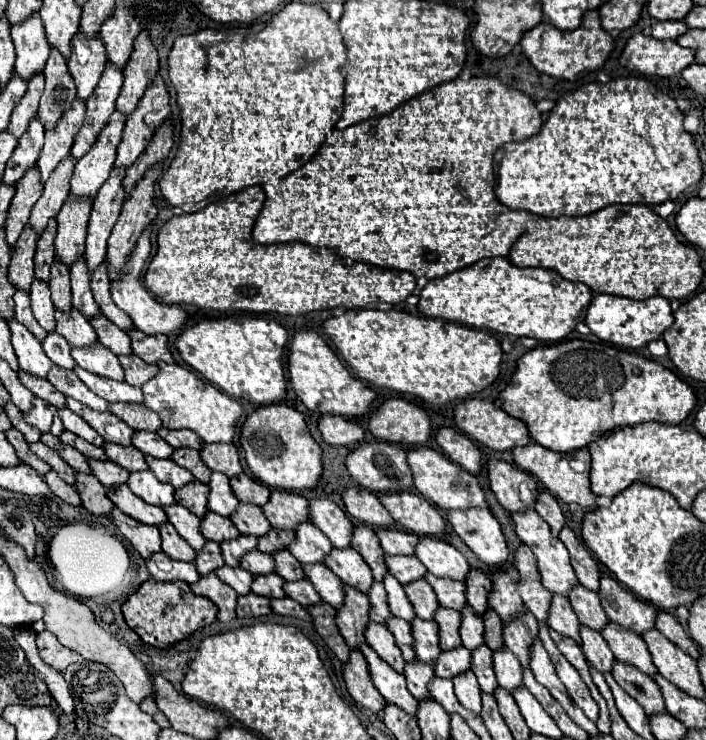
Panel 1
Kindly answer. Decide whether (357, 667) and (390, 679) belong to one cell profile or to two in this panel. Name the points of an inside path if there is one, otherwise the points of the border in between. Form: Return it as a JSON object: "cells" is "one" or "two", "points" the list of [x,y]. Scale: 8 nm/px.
{"cells":"two","points":[[358,650],[367,660],[369,675],[373,685],[386,699],[386,702]]}

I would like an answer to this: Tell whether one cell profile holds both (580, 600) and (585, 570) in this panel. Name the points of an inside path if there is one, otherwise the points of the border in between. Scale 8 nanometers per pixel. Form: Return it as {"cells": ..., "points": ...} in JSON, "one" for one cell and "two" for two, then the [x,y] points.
{"cells":"two","points":[[578,582],[581,585],[583,585],[583,587],[586,587],[591,591],[597,592]]}

